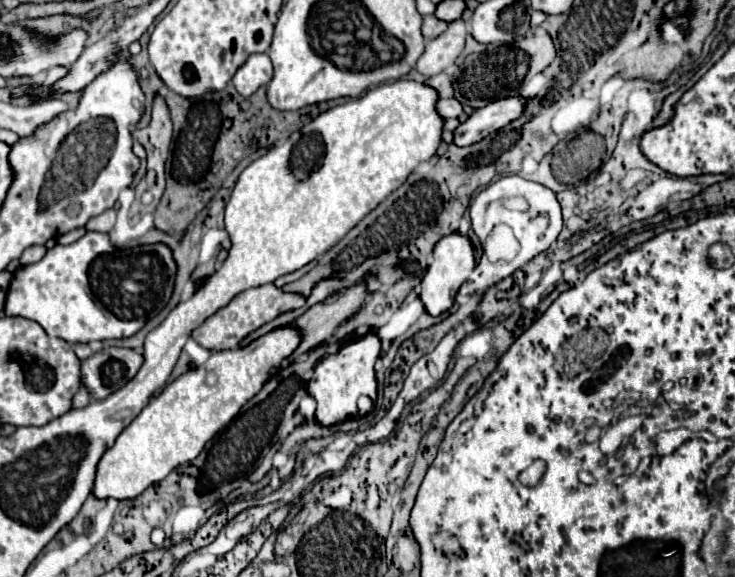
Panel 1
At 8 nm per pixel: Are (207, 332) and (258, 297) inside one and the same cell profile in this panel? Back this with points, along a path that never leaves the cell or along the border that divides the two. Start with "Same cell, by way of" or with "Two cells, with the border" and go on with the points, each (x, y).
Same cell, by way of (227, 316)

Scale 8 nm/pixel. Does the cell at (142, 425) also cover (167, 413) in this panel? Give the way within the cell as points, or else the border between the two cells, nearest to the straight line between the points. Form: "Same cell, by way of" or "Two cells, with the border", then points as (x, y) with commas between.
Same cell, by way of (153, 421)

